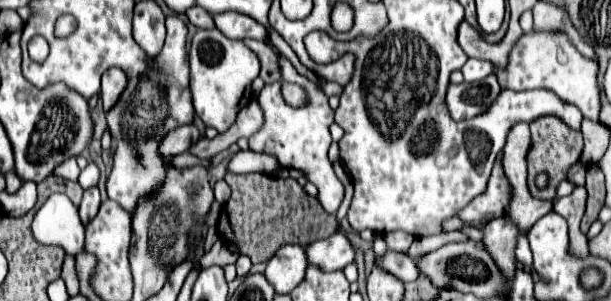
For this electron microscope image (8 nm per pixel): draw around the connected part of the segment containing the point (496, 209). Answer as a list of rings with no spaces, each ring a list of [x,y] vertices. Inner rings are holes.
[[[498,153],[498,159],[494,163],[492,175],[488,179],[488,187],[484,193],[480,193],[480,197],[474,197],[464,211],[460,211],[456,217],[460,217],[464,223],[482,229],[482,223],[492,221],[496,217],[502,217],[504,213],[508,213],[508,205],[510,205],[510,185],[508,179],[504,177],[502,171],[502,153]]]

